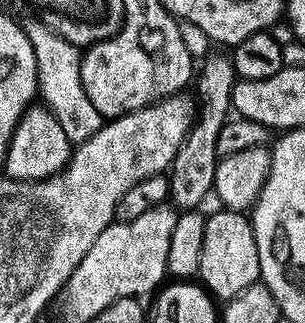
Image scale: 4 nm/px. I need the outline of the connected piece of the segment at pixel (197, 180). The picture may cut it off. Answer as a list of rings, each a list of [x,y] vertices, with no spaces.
[[[209,54],[199,64],[198,74],[194,79],[194,95],[198,100],[196,120],[192,122],[192,128],[186,133],[171,167],[166,172],[171,206],[177,209],[196,209],[207,195],[213,194],[214,173],[218,162],[218,132],[222,130],[222,125],[233,110],[232,90],[237,86],[238,76],[227,54]]]

